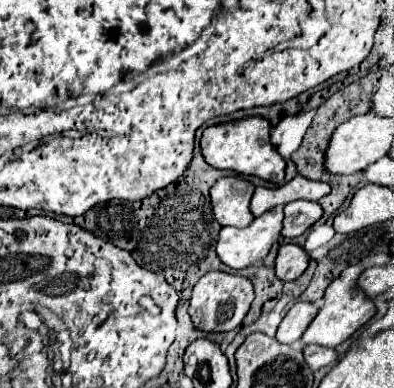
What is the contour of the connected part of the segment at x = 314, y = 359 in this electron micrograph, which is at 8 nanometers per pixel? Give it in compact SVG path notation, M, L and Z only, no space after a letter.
M310 344L304 348L304 360L306 360L308 368L314 372L314 370L320 370L320 368L336 362L336 352L332 348L322 348L322 346Z

